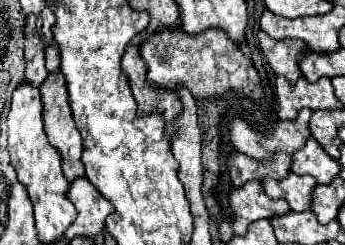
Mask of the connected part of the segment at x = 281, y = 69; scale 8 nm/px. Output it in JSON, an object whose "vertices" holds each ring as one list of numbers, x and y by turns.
{"vertices":[[265,31,257,33,259,47,267,57,267,63,275,71,275,75,283,75,289,83,295,83,301,77,301,69,297,65,297,55,307,49,301,39,271,39]]}

